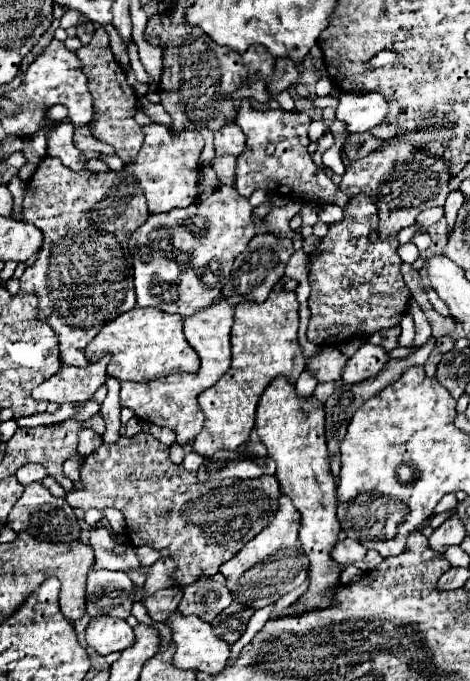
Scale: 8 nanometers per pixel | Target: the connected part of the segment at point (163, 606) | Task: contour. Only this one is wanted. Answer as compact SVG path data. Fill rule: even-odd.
M180 587L160 589L154 595L144 597L144 607L146 607L148 615L152 617L152 621L166 623L166 619L170 617L170 613L178 611L180 599L182 599L182 589Z

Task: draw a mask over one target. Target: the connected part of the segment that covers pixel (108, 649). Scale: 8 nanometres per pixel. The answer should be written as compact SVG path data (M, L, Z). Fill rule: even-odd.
M94 617L86 629L86 643L100 655L108 655L114 651L124 651L134 645L132 627L114 617Z

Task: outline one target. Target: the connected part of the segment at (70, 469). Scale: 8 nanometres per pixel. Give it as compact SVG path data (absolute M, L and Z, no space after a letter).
M74 455L64 463L64 473L74 481L74 487L78 487L80 483L80 465L82 465L82 455Z

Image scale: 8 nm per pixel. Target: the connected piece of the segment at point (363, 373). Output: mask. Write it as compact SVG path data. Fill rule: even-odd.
M364 343L344 365L342 369L342 383L360 383L378 375L386 367L388 353L382 347L374 347L372 343Z

